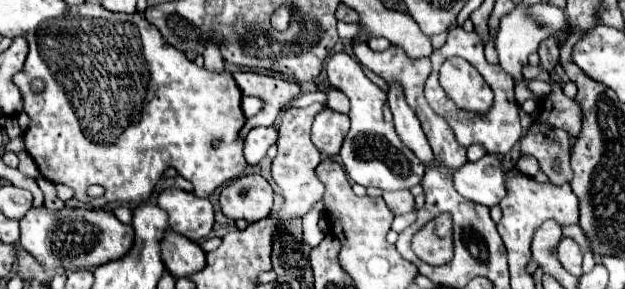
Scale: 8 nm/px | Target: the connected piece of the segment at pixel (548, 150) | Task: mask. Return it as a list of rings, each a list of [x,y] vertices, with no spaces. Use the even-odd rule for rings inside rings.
[[[532,124],[528,134],[520,142],[522,154],[530,154],[538,160],[542,172],[552,182],[570,182],[570,136],[558,128],[542,128],[540,124]],[[558,160],[558,170],[554,164]]]

